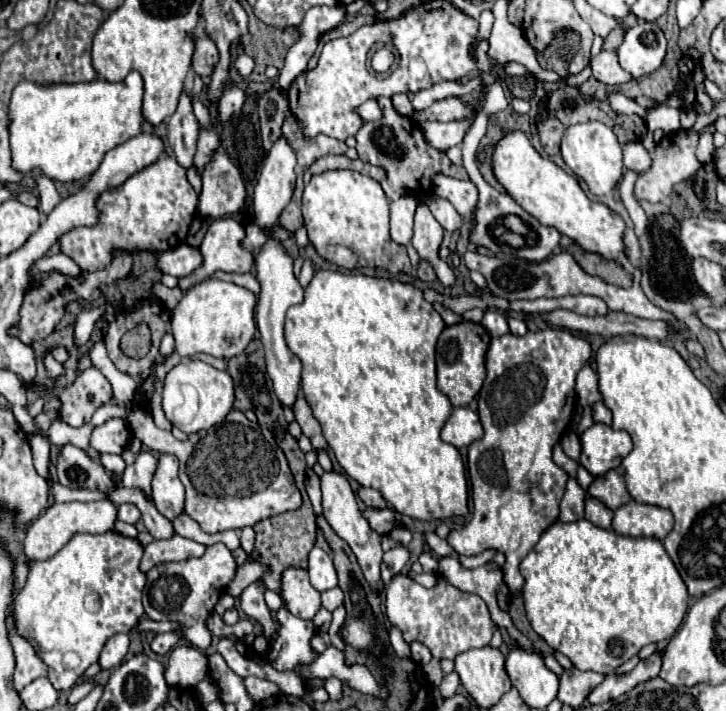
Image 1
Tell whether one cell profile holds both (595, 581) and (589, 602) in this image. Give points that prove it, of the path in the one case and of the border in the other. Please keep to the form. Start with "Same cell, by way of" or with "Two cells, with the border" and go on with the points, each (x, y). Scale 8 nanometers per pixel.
Same cell, by way of (593, 592)

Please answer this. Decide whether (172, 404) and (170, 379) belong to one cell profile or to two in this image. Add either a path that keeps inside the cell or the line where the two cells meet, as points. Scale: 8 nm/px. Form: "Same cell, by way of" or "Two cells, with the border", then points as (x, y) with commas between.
Same cell, by way of (172, 392)

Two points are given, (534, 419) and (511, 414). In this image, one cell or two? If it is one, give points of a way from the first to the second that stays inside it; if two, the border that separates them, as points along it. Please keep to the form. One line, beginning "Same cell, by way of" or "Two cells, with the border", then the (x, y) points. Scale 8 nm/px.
Same cell, by way of (523, 419)

